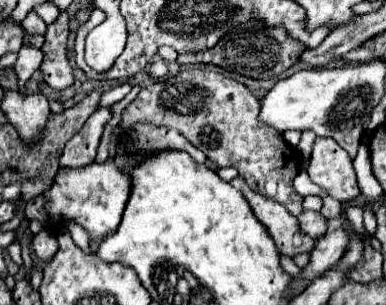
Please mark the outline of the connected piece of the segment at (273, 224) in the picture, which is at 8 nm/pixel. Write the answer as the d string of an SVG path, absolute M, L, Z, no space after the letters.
M241 176L233 178L231 186L241 190L247 196L255 216L269 230L269 234L273 236L273 240L275 240L275 244L277 244L277 248L283 256L293 258L301 252L311 252L313 250L315 240L301 232L297 218L291 216L285 206L281 206L273 198L265 198L265 196L257 194L255 190L251 190Z

